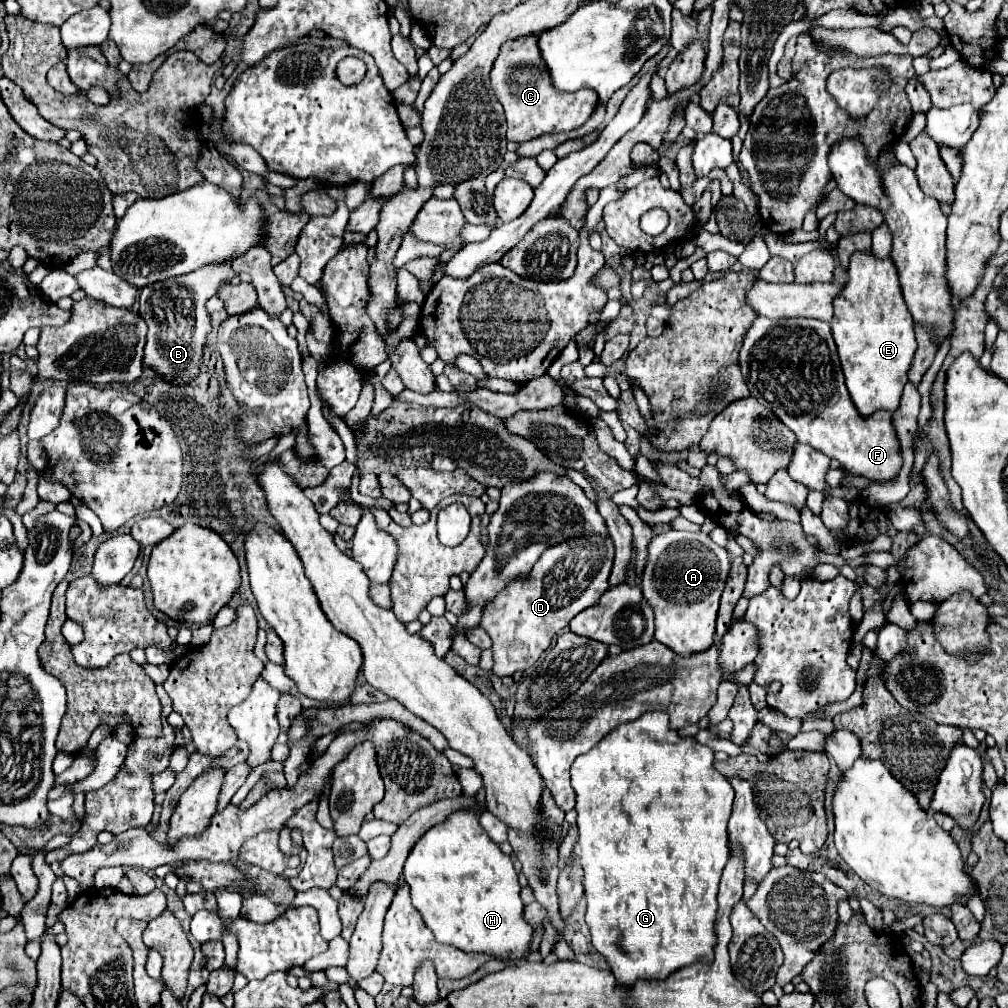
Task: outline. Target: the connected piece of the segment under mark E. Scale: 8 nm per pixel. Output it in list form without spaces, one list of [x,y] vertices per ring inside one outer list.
[[[856,250],[850,258],[846,272],[848,272],[848,280],[846,280],[844,288],[840,290],[838,298],[834,298],[834,316],[830,320],[830,326],[832,326],[836,346],[838,346],[848,392],[852,396],[854,406],[858,408],[858,412],[862,416],[868,416],[876,410],[896,412],[902,390],[908,382],[906,372],[908,372],[908,368],[912,364],[912,356],[916,352],[916,338],[914,338],[914,328],[912,328],[914,320],[906,308],[896,266],[890,256],[878,258],[872,252]]]

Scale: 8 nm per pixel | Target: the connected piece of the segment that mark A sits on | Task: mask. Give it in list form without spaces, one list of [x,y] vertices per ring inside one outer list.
[[[706,518],[700,532],[668,530],[652,538],[640,588],[656,616],[654,638],[678,654],[694,654],[712,646],[720,594],[730,574],[730,558],[724,548],[714,544],[708,532],[716,526]]]

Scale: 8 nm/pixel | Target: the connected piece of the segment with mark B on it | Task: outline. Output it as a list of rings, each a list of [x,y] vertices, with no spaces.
[[[232,262],[204,266],[192,274],[170,278],[142,288],[140,316],[148,324],[144,364],[158,370],[166,380],[178,380],[184,384],[198,374],[198,366],[202,362],[202,348],[210,330],[210,318],[204,308],[204,302],[216,294],[222,282],[230,282],[230,278],[234,278],[230,264]]]

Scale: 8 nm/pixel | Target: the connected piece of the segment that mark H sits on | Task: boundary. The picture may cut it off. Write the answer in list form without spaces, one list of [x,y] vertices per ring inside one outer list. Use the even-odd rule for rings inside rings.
[[[472,806],[470,810],[456,810],[456,814],[450,814],[446,822],[430,828],[430,832],[412,846],[404,864],[404,878],[412,888],[412,906],[420,910],[426,926],[442,944],[456,946],[464,952],[486,952],[494,958],[524,958],[532,940],[532,928],[522,918],[524,904],[520,900],[518,874],[510,856],[490,840],[478,818],[476,808]]]

